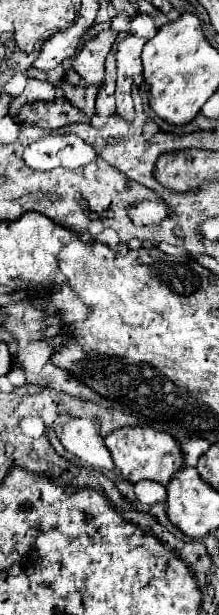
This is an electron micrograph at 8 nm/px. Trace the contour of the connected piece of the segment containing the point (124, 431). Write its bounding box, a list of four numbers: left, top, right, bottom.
[105,426,183,486]

